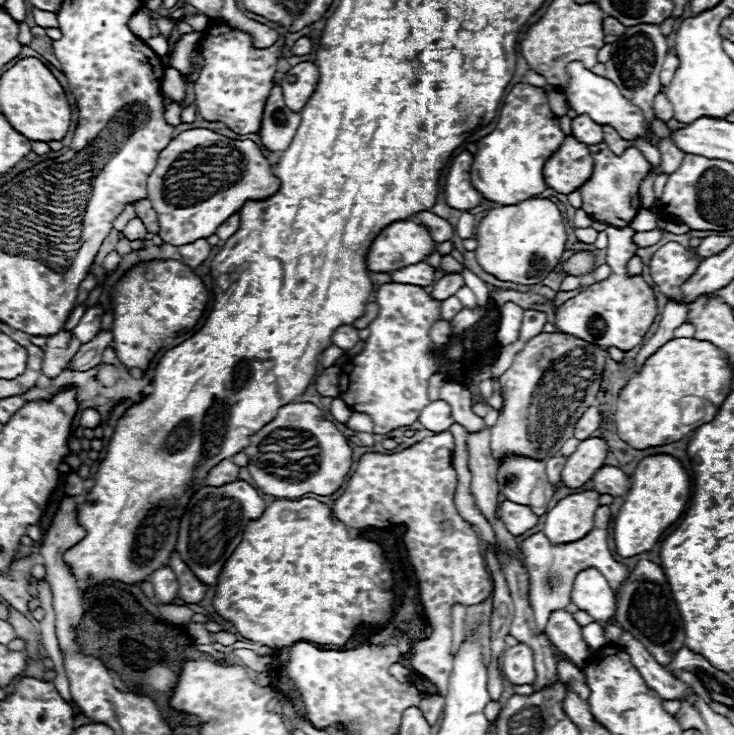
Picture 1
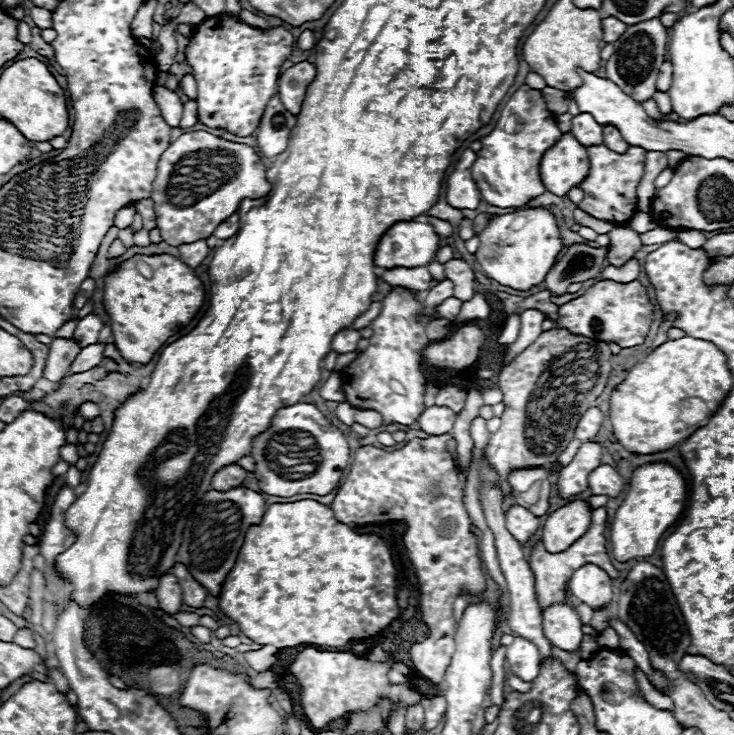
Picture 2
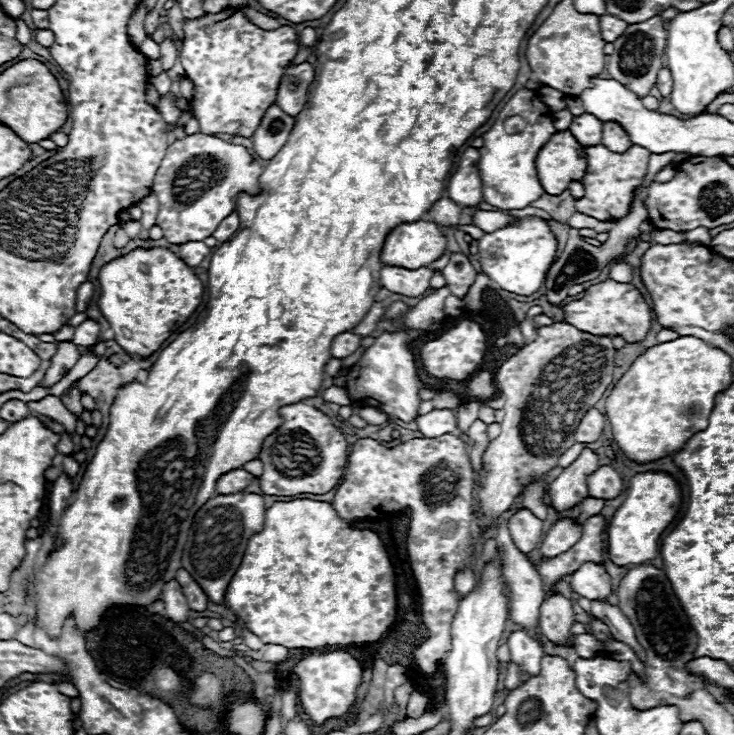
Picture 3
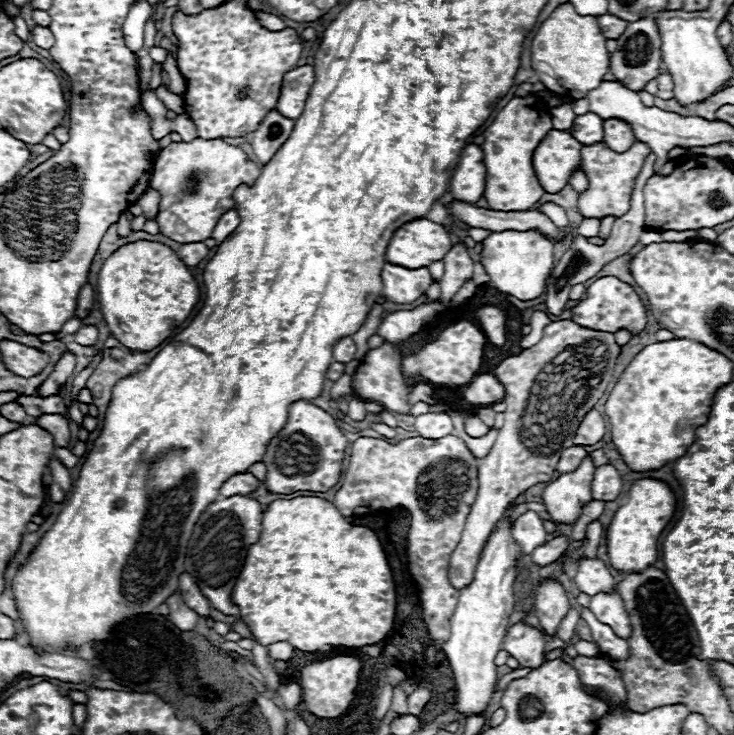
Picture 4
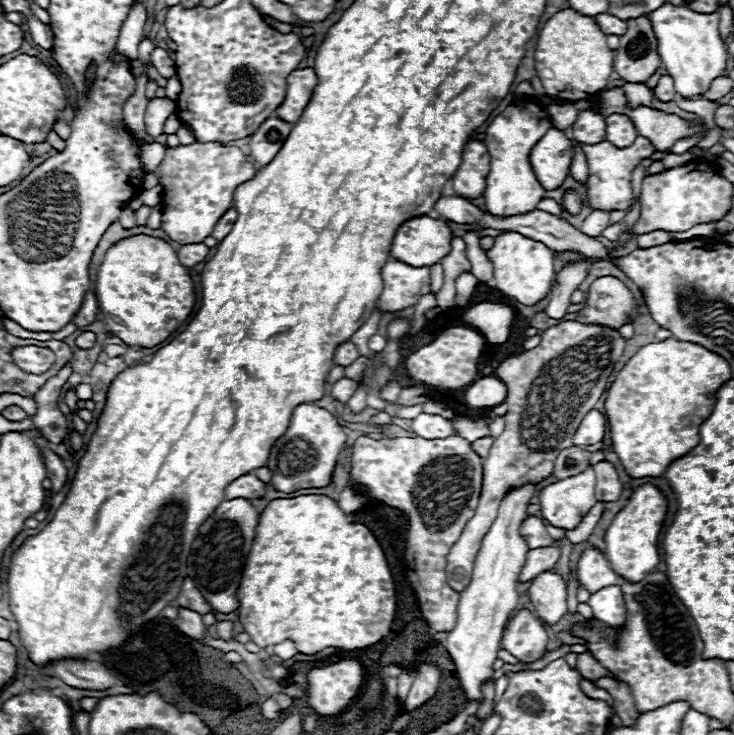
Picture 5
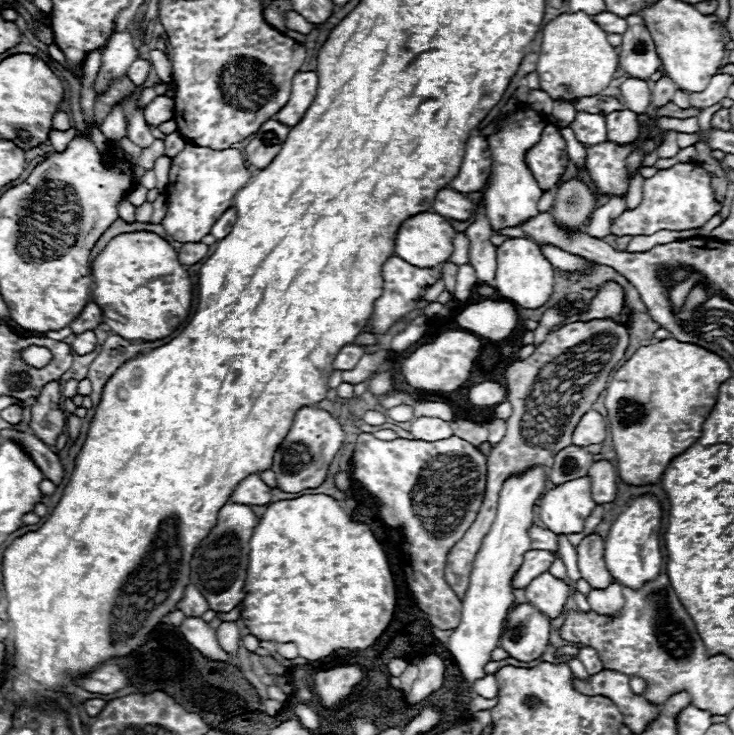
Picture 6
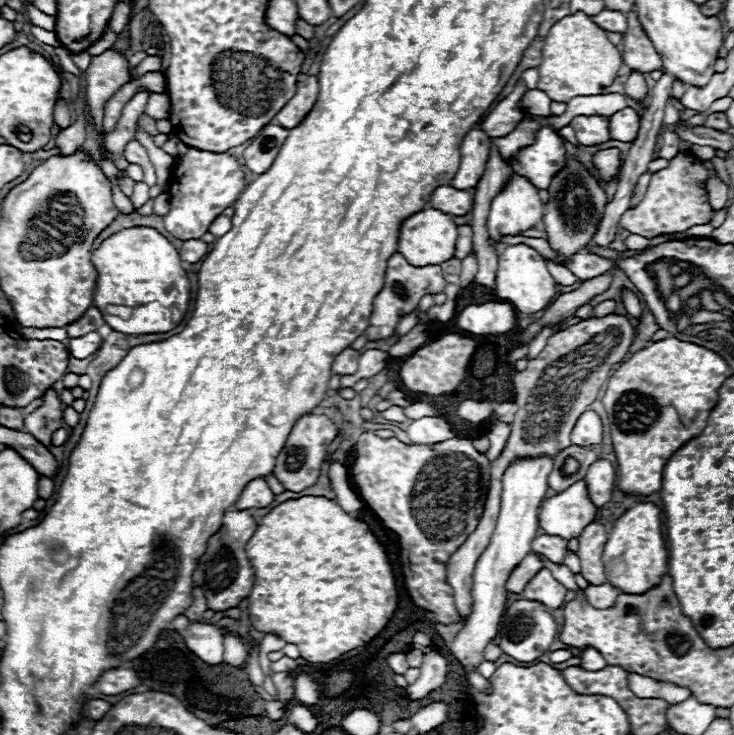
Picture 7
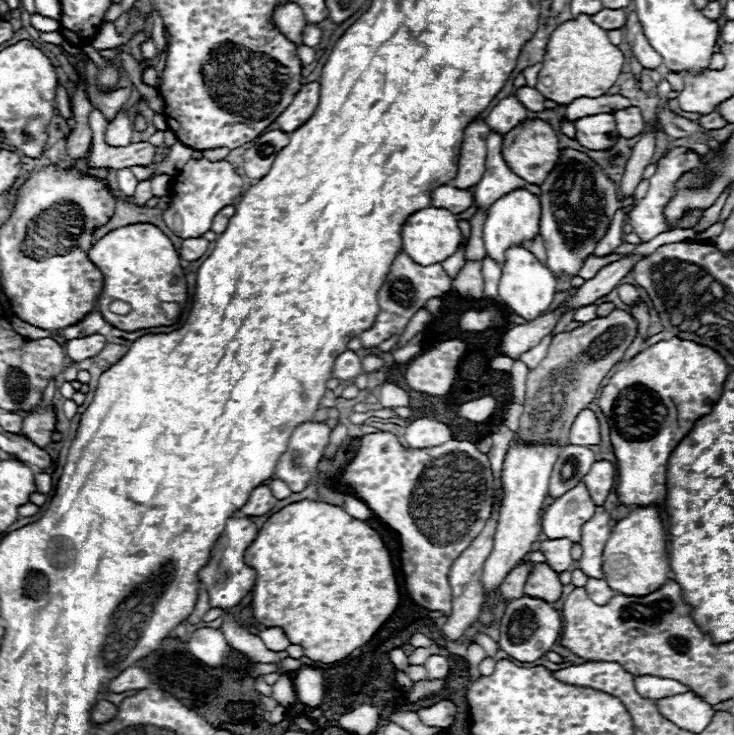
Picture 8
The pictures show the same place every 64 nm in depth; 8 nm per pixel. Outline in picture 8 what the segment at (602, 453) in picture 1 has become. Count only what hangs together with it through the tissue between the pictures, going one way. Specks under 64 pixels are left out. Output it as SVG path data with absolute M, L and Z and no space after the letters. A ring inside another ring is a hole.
M578 482L570 492L548 504L542 514L542 530L548 538L568 538L580 542L582 526L594 516L596 504L592 502L586 486Z

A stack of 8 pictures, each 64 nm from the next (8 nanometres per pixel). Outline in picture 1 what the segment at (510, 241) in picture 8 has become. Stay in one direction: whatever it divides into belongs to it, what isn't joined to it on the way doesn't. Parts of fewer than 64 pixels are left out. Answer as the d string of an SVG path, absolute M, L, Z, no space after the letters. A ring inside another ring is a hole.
M520 82L516 84L508 96L504 98L502 106L500 106L500 114L498 114L498 124L496 128L478 140L478 152L474 154L474 164L472 164L472 184L474 188L490 202L494 204L502 204L502 206L510 206L510 204L518 204L530 196L542 194L546 190L546 182L544 182L544 174L542 168L546 164L546 160L562 146L564 142L564 134L560 130L560 116L556 116L550 110L548 104L548 92L544 88Z

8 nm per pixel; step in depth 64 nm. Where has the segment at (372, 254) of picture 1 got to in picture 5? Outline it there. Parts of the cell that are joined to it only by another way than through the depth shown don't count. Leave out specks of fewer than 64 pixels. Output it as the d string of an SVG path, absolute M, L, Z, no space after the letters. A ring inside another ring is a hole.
M430 216L406 220L394 234L390 258L414 268L438 264L450 252L452 232L446 222Z

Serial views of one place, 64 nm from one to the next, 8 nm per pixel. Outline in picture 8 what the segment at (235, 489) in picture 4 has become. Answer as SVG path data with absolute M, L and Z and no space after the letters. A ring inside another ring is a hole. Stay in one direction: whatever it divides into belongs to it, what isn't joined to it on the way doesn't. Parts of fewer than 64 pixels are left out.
M260 484L258 488L254 488L250 492L248 502L236 512L238 516L260 516L260 514L268 514L276 504L276 498L272 496L270 488L266 484Z

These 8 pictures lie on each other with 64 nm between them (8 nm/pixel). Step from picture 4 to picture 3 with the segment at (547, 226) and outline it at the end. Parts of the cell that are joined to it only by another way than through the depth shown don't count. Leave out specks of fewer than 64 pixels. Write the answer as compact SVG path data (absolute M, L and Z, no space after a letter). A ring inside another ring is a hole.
M480 210L480 212L474 214L474 226L482 228L484 232L494 232L496 228L506 226L510 220L514 220L514 216L508 216L508 214L502 214L502 212Z

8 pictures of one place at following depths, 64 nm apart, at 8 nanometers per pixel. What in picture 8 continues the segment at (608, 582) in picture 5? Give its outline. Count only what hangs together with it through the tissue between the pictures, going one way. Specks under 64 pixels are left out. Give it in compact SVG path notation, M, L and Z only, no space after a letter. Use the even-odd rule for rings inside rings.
M596 506L594 518L582 526L582 536L580 536L582 558L578 560L578 568L588 578L604 578L602 550L608 538L610 538L610 516L602 506Z

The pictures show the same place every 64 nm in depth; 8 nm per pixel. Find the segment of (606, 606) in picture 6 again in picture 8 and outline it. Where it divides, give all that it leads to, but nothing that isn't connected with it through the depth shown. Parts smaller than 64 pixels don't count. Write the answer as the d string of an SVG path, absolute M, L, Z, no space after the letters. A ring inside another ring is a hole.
M588 578L588 584L586 584L584 588L586 588L590 600L592 600L594 604L598 604L598 606L606 604L610 598L616 596L616 592L606 584L606 580L594 580L594 578Z

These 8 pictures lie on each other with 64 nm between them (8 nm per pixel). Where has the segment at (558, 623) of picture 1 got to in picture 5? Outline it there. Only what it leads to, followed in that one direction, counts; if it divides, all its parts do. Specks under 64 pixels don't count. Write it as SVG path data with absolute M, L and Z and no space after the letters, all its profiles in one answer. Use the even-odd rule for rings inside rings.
M542 572L530 586L530 600L540 620L548 626L556 624L568 610L566 606L566 582L552 572Z

